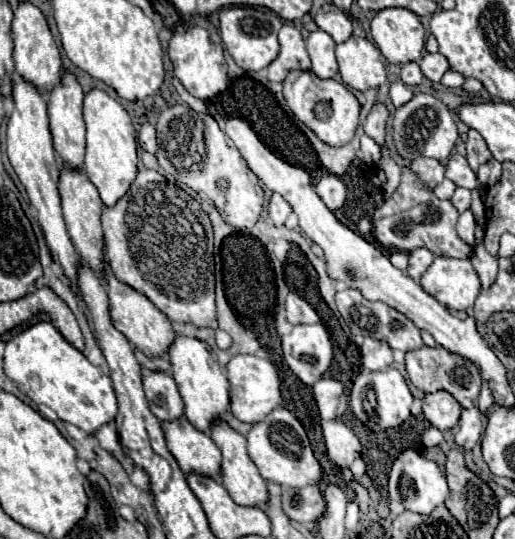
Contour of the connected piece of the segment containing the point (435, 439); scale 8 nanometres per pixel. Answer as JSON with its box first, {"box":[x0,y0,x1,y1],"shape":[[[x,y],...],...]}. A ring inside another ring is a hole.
{"box":[423,428,443,448],"shape":[[[427,428],[425,432],[423,432],[423,444],[427,446],[427,448],[431,448],[431,446],[439,446],[443,442],[443,432],[441,430],[437,430],[437,428]]]}

